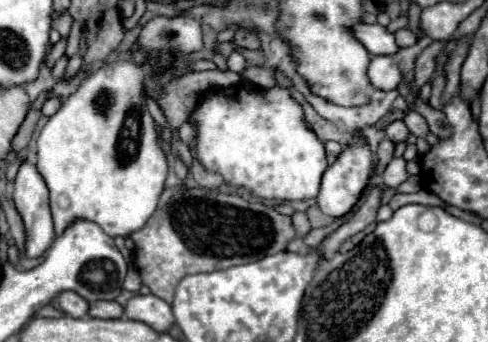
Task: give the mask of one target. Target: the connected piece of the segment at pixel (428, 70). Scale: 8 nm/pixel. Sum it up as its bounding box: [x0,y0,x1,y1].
[415,41,443,89]

